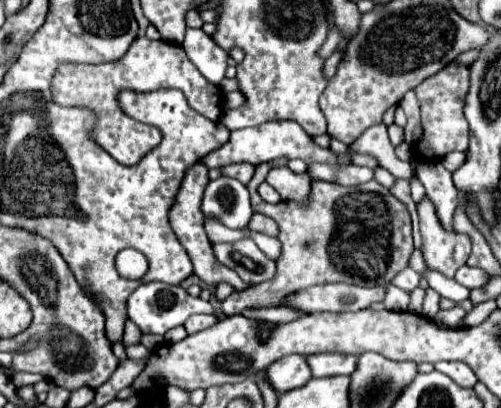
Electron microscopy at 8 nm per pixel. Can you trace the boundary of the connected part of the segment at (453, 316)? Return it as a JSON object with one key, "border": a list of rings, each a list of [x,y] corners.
{"border":[[[455,306],[455,308],[449,308],[449,310],[439,310],[437,316],[433,318],[433,322],[439,324],[439,326],[447,326],[447,328],[453,326],[453,328],[457,328],[457,324],[459,324],[459,320],[463,316],[465,316],[465,310]]]}

